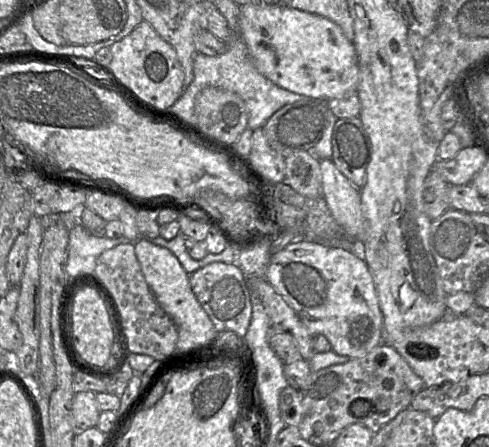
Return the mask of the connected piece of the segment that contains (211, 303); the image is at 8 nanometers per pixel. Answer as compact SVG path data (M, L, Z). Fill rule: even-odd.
M212 262L188 275L192 291L211 319L216 331L232 331L239 337L244 337L251 321L252 304L246 276L242 270L234 264Z

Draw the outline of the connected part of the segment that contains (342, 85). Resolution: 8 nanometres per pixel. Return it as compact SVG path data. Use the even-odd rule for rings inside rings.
M283 3L248 4L240 6L239 26L257 70L277 86L325 101L357 93L359 66L354 44L327 18Z

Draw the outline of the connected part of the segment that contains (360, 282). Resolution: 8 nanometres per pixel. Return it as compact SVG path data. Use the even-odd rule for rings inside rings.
M313 240L293 241L271 255L266 280L295 311L311 335L324 335L341 356L359 358L383 342L383 315L365 260Z

